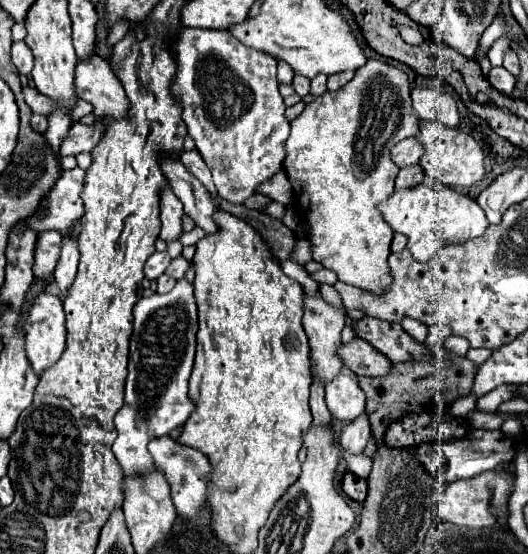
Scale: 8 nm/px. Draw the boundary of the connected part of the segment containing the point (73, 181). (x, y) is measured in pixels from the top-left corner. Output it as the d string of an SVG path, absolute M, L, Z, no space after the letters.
M79 166L73 170L65 170L59 176L57 184L47 194L49 198L47 216L43 220L31 218L27 224L37 232L43 232L43 230L65 232L85 214L83 200L79 196L83 190L83 182L85 182L85 170L81 170Z

